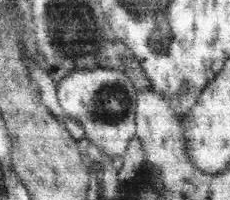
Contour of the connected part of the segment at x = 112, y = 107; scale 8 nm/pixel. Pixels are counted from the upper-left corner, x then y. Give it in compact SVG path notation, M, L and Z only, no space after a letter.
M76 69L56 87L58 102L66 116L80 122L85 134L83 141L97 145L108 155L118 155L136 133L137 87L129 77L115 69Z

